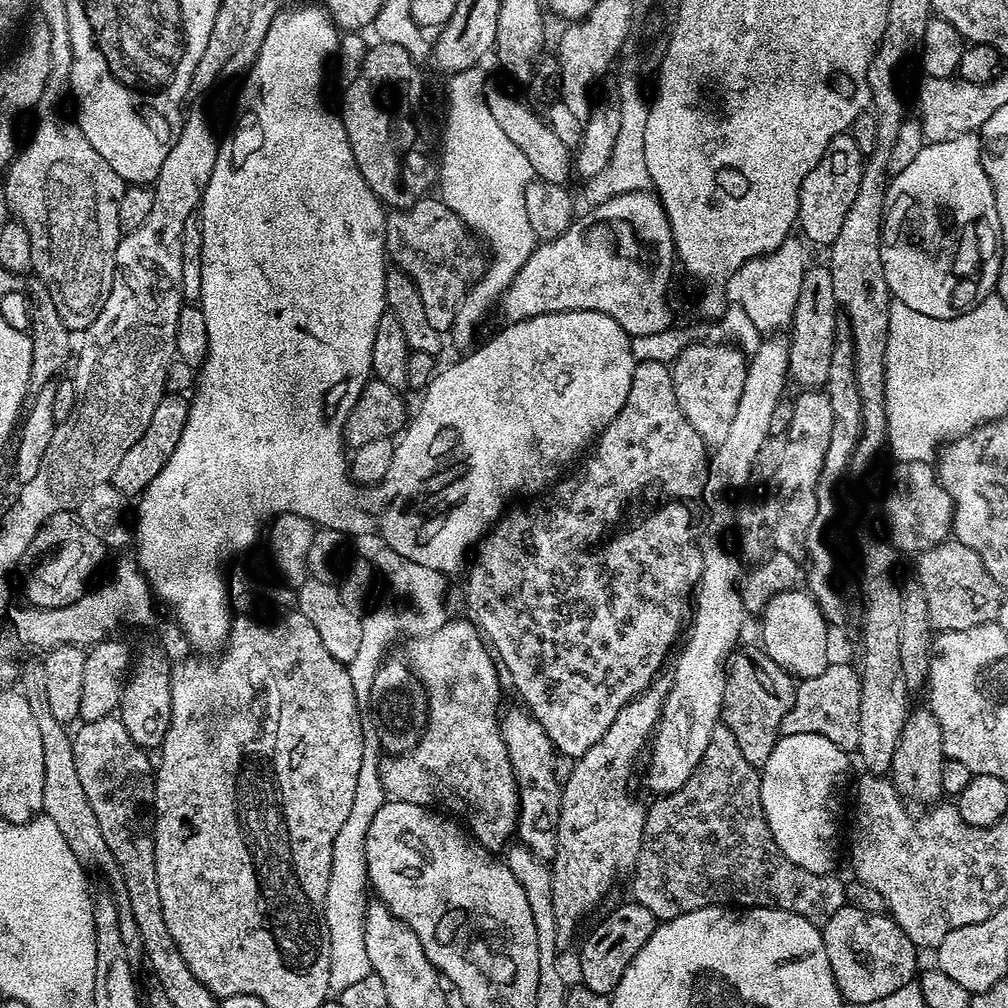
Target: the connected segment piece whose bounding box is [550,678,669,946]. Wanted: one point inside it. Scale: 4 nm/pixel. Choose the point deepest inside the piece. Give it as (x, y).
(600, 826)

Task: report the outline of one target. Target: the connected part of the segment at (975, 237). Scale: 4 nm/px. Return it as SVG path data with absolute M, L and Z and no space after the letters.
M967 132L942 142L928 142L914 157L914 162L906 166L906 170L895 173L889 179L888 192L884 196L884 227L880 229L880 253L882 254L882 270L886 274L886 286L899 303L910 306L910 310L918 310L918 314L926 314L930 318L949 320L968 311L981 300L993 295L996 283L1000 277L1000 223L998 210L994 202L994 190L990 186L990 178L986 178L986 170L980 161L980 137Z

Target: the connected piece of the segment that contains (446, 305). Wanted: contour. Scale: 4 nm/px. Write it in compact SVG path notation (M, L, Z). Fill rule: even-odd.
M421 198L408 208L387 213L384 222L384 250L387 259L405 272L418 288L427 321L441 334L452 327L456 311L471 285L486 267L486 252L481 241L438 198Z

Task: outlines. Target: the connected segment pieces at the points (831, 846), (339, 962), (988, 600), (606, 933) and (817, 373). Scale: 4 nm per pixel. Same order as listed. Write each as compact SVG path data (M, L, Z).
M822 734L781 736L760 772L760 801L774 842L802 870L829 874L836 864L840 791L848 780L849 753Z
M364 763L362 770L358 770L354 806L350 806L350 815L346 817L346 822L342 822L342 830L338 830L338 838L334 838L334 854L330 862L330 878L324 899L324 921L330 938L330 989L336 994L373 972L370 958L366 955L364 933L364 915L368 913L370 903L370 885L366 866L366 830L370 822L374 822L374 814L378 814L385 799L386 793L380 778L379 763Z
M945 542L927 548L919 553L916 560L916 580L918 591L925 596L926 607L929 610L929 622L937 633L949 632L950 630L970 630L970 626L979 624L991 624L999 617L1000 608L1006 603L1006 593L990 578L986 566L982 566L982 560L974 550L961 544Z
M635 902L620 904L588 937L580 948L580 976L583 987L594 990L594 994L611 997L618 982L622 982L622 974L626 974L626 966L634 962L634 954L646 946L650 934L654 934L657 918L646 910L646 906Z
M827 266L809 267L802 278L802 290L798 290L798 302L792 311L790 333L787 337L789 352L788 375L791 383L801 384L804 390L820 390L830 378L830 354L834 354L838 305L834 298L834 282Z

